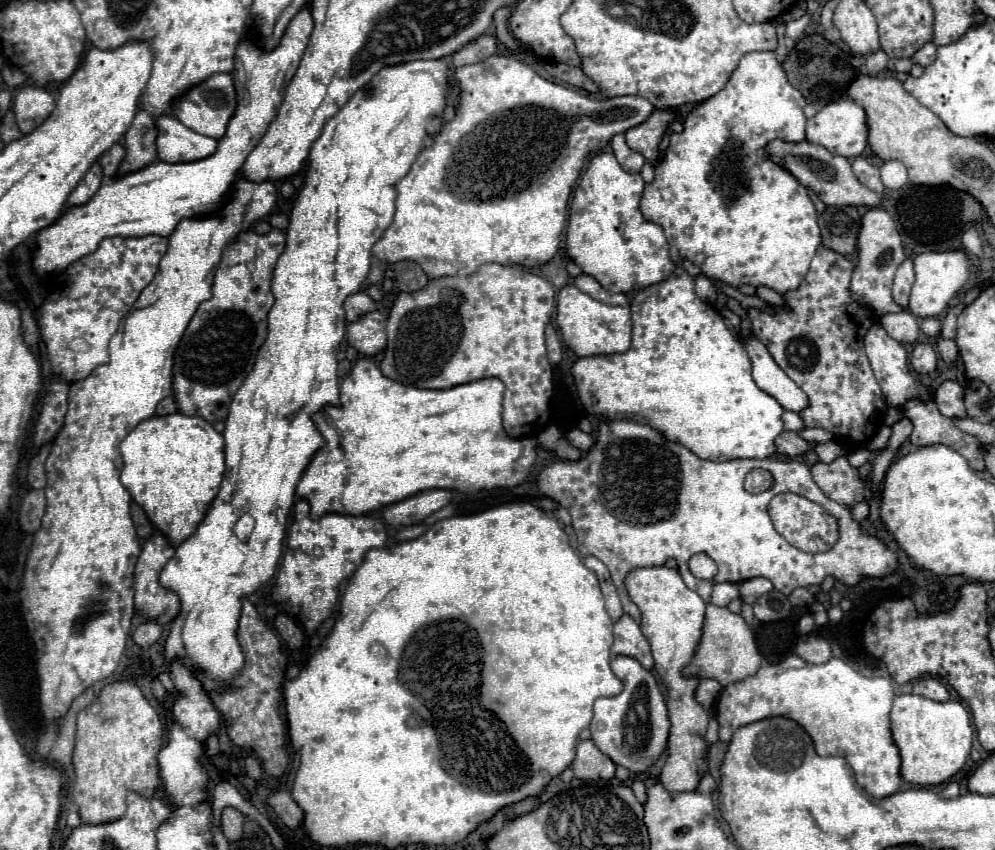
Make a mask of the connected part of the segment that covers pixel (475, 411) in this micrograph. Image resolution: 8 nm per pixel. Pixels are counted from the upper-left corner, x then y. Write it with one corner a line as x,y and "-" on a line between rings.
360,358
354,364
354,368
350,370
350,374
340,384
340,408
326,406
320,414
314,416
314,422
318,424
322,436
326,438
326,446
314,454
314,458
308,464
302,480
296,486
296,494
308,500
310,510
312,510
312,518
320,518
328,512
352,514
352,516
368,514
386,506
386,504
400,502
404,498
410,498
416,492
424,492
424,490
432,490
432,488
458,490
462,494
472,494
472,492
478,492
478,490
492,490
492,488
514,488
516,484
524,482
530,476
530,470
536,462
538,440
536,438
514,438
514,436
506,434
506,430
502,426
502,394
504,394
504,382
500,382
498,378
480,378
480,380
474,380
474,382
468,382
468,384
446,388
446,390
422,390
422,388
416,388
416,386
404,386
396,380
386,378
380,372
380,368
376,364
372,364
372,360

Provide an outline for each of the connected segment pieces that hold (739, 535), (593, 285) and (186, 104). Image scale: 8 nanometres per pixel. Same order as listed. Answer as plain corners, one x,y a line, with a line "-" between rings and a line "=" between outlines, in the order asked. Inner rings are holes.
616,420
606,422
598,426
598,436
586,458
578,462
556,460
554,464
546,466
536,482
538,490
556,500
560,506
564,506
572,516
572,528
578,536
578,552
586,556
596,556
602,560
612,576
612,582
620,594
620,602
624,606
624,612
632,616
636,622
640,622
640,610
638,606
628,598
624,588
624,576
632,568
640,566
662,566
668,558
674,558
678,562
678,570
682,574
684,584
692,590
692,574
688,570
688,560
694,554
708,554
716,566
718,576
716,582
744,582
750,578
768,578
776,590
782,594
790,594
798,586
812,586
822,584
822,580
832,574
834,578
842,580
848,586
858,584
860,578
872,576
880,578
892,570
898,568
898,556
890,552
878,538
866,536
860,526
852,520
852,514
848,508
832,502
824,492
816,486
812,480
812,474
806,464
796,460
780,460
780,458
766,458
766,460
728,460
728,462
712,462
702,460
688,448
676,442
668,442
662,432
634,424
630,420
-
762,468
772,472
774,484
768,492
760,494
748,494
744,490
744,476
754,470
-
780,492
794,492
808,500
818,500
820,506
832,506
830,510
840,510
840,536
838,542
822,554
806,554
802,550
796,550
790,546
782,536
776,536
772,522
768,518
766,506
772,500
772,496
=
582,274
578,278
574,278
574,284
576,288
580,288
582,292
590,294
594,300
600,300
604,304
616,304
616,306
628,306
628,296
626,294
614,294
614,292
608,292
604,290
592,276
588,274
=
212,74
206,82
194,86
190,92
186,92
174,106
174,116
188,126
190,130
210,136
210,138
222,138
226,134
228,122
236,110
236,96
234,96
234,80
230,74

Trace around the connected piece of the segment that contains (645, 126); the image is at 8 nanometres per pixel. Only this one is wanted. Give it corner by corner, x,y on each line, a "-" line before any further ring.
654,110
652,116
642,122
640,126
634,126
626,132
626,144
634,150
640,152
646,160
654,162
658,158
658,142
662,140
664,128
672,122
672,114
664,110

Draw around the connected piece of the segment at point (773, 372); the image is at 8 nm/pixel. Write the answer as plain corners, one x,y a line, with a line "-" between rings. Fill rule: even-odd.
746,338
744,348
752,360
752,378
764,392
774,396
784,410
798,414
808,408
808,396
788,378
784,370
780,370
780,366
776,366
768,348
758,338

